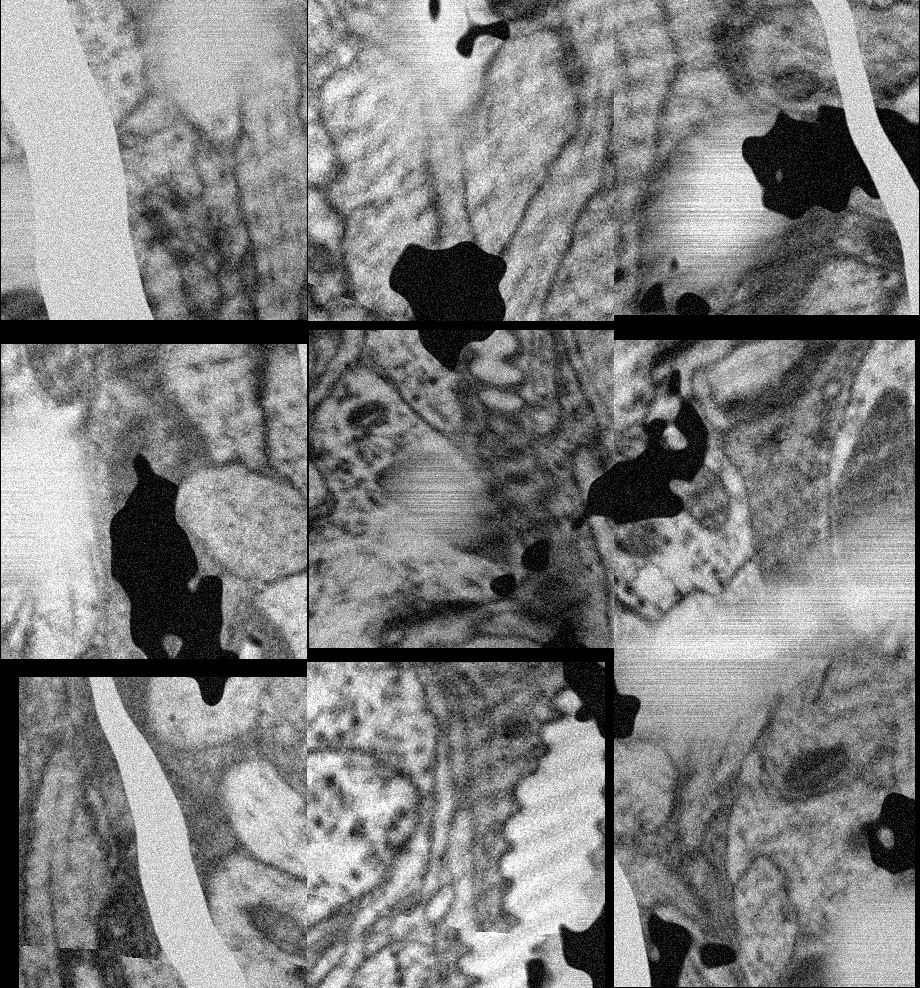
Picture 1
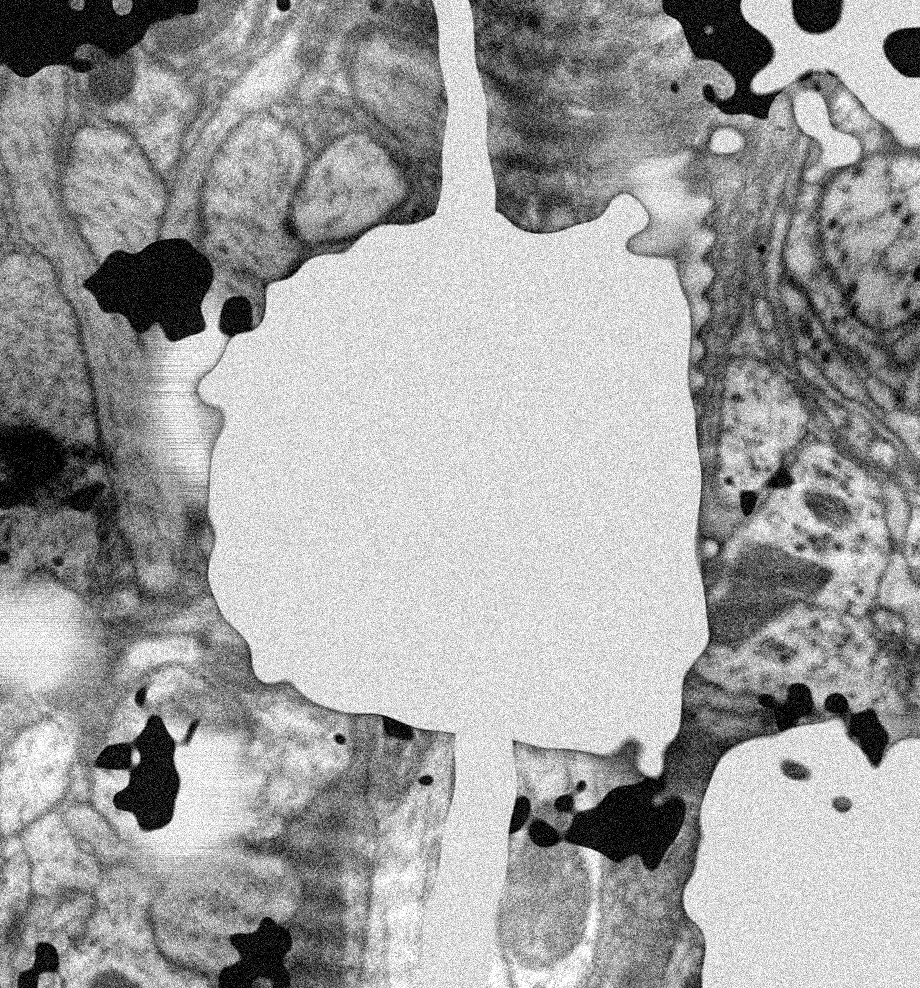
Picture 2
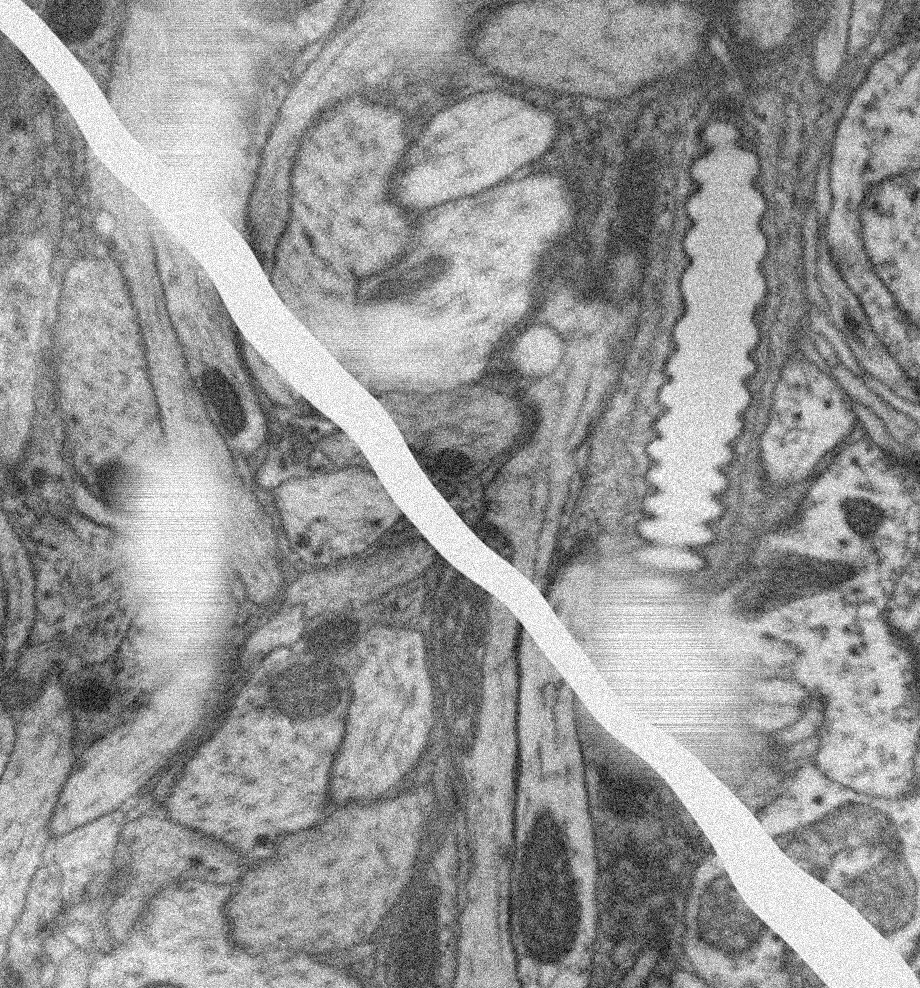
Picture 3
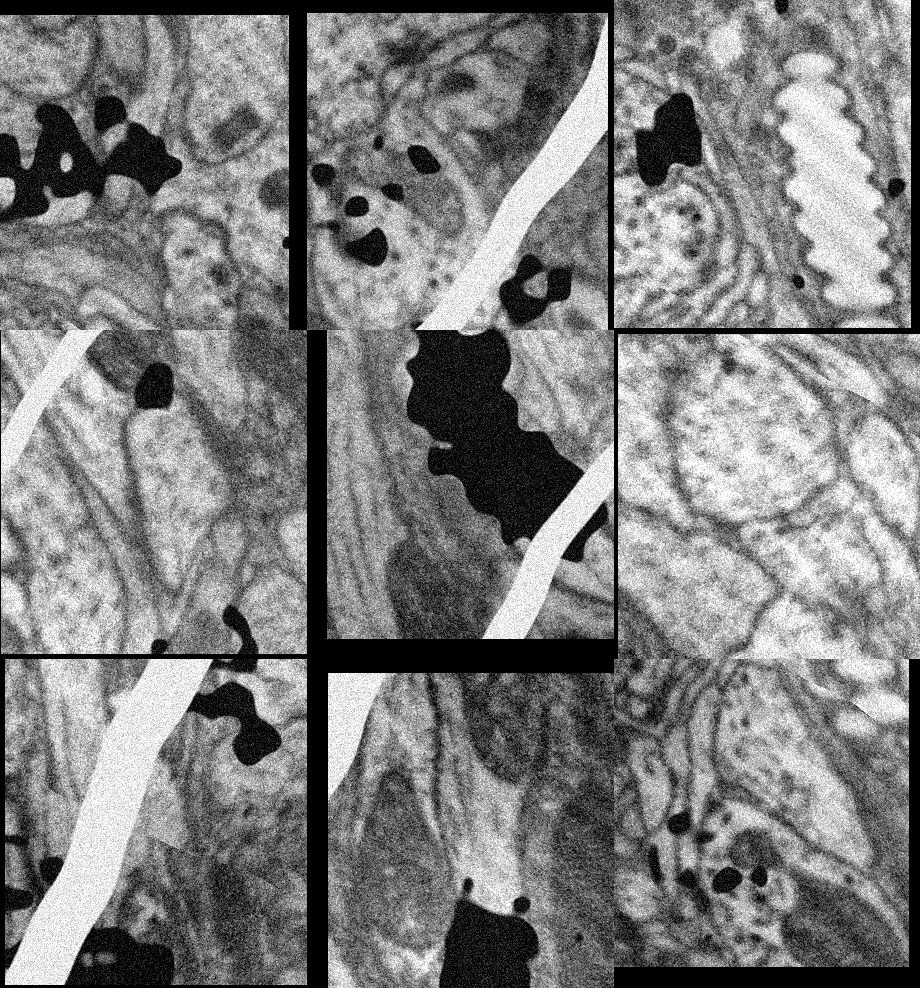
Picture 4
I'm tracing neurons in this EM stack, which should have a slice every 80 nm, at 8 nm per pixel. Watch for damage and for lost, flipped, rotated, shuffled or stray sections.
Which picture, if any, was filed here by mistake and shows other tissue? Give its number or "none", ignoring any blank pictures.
none

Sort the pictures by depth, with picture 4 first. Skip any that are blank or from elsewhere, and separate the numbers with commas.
4, 1, 2, 3

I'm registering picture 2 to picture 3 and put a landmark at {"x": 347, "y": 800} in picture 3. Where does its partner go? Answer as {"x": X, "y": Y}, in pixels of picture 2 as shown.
{"x": 249, "y": 829}

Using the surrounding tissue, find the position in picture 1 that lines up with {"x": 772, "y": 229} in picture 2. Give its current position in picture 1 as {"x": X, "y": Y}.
{"x": 445, "y": 827}

